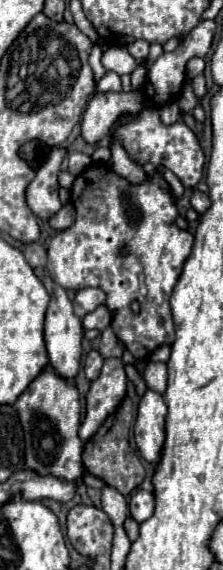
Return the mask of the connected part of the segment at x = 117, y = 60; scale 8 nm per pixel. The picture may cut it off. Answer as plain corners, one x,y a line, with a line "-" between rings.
109,47
109,49
103,53
101,61
103,61
103,67
105,67
107,71
117,71
119,75
131,73
131,71
137,67
137,61
127,53
125,47

